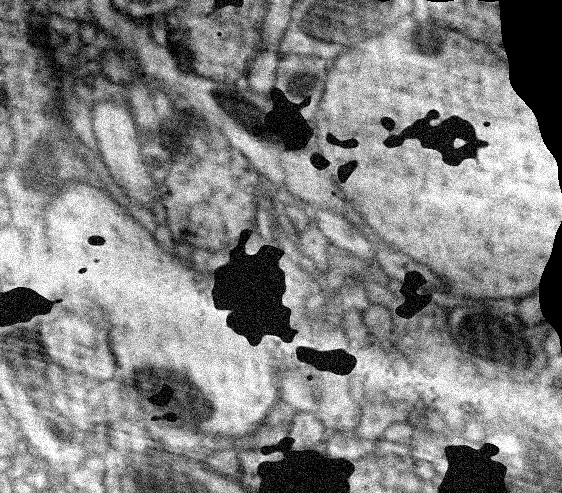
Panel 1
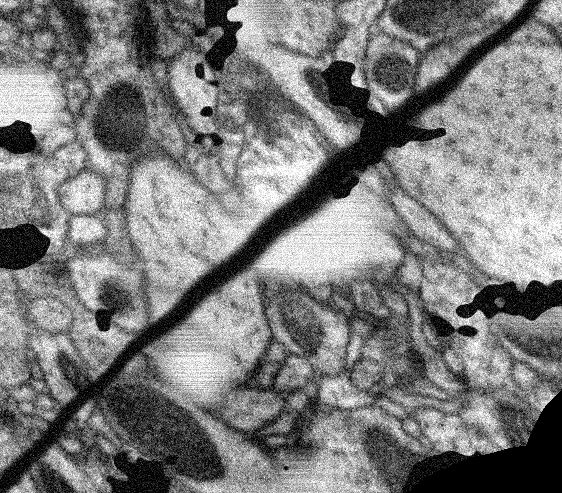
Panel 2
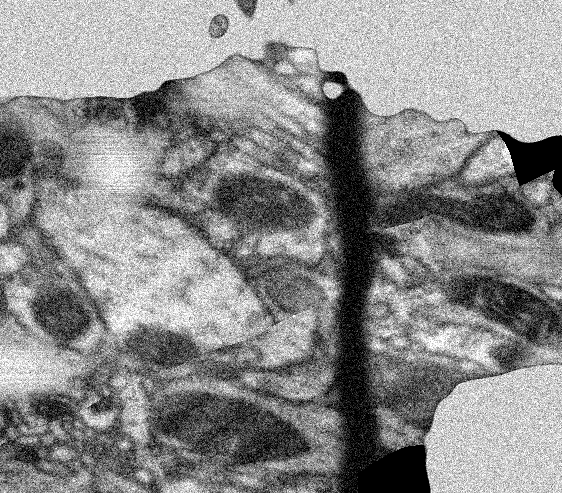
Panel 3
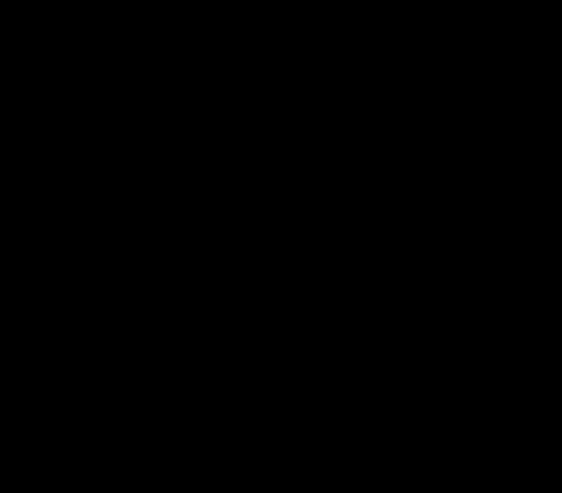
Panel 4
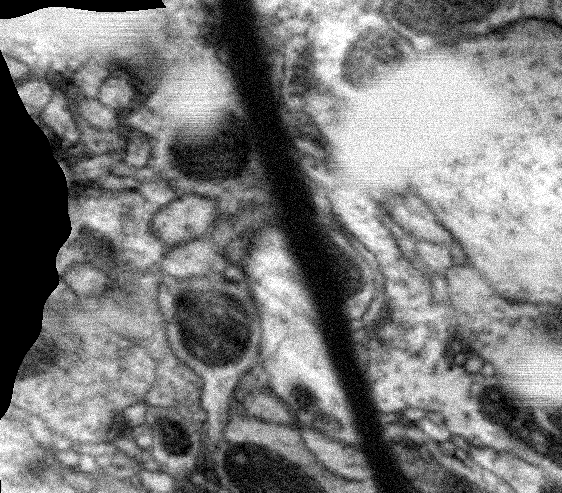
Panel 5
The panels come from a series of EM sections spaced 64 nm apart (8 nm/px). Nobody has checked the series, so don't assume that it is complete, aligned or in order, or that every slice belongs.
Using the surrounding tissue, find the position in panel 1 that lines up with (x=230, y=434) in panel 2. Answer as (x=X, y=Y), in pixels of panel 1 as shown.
(x=242, y=492)

